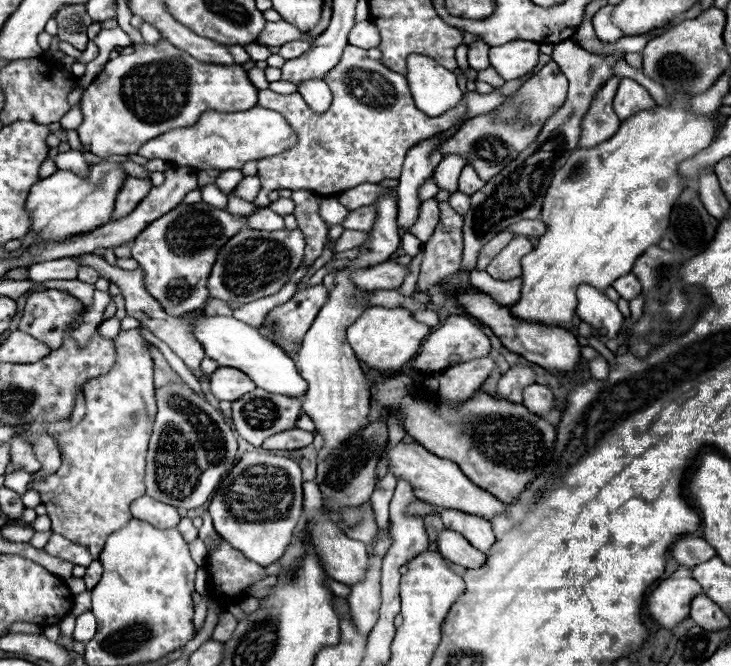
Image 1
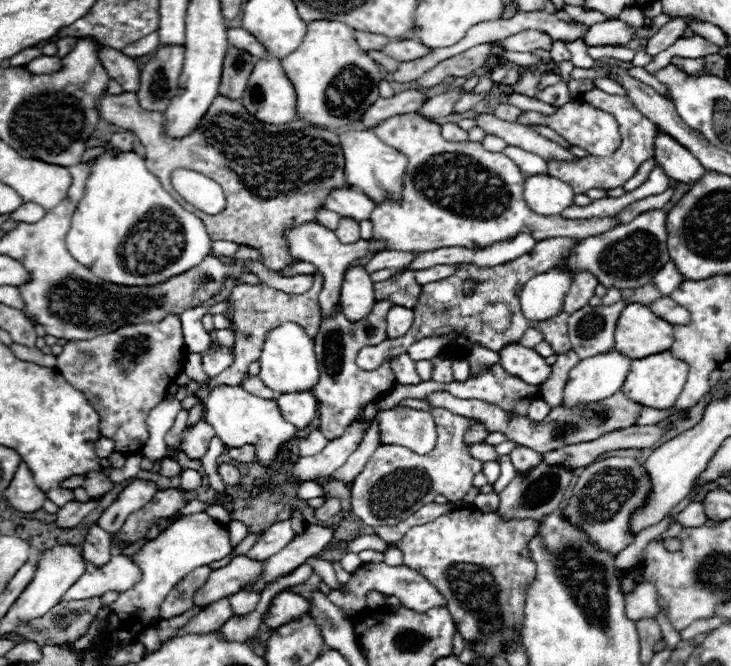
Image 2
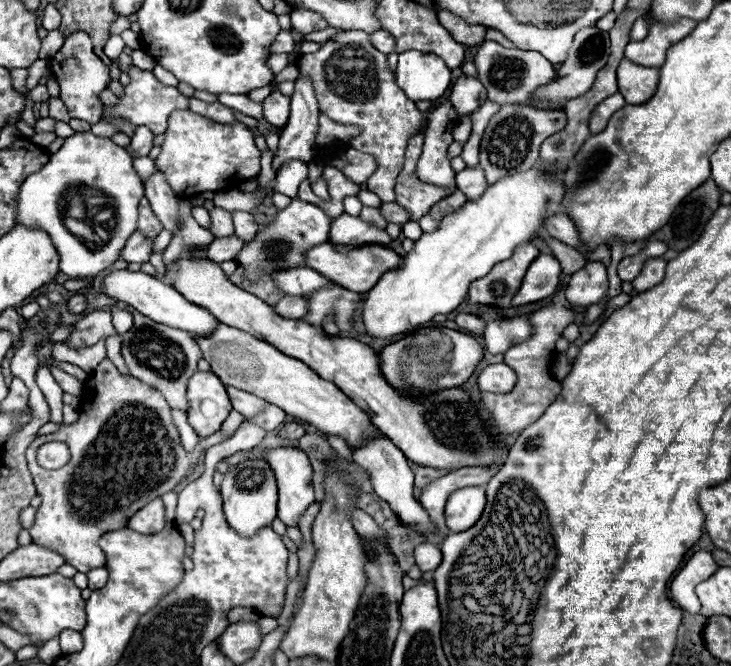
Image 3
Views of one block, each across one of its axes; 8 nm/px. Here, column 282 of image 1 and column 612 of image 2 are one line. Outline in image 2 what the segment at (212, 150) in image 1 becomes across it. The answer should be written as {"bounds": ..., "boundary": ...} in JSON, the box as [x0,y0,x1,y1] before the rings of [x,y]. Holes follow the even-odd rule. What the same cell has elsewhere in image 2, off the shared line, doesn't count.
{"bounds":[516,102,620,156],"boundary":[[[568,102],[562,108],[558,108],[554,114],[544,116],[540,112],[524,112],[518,116],[516,120],[518,124],[546,124],[552,130],[556,130],[564,140],[568,140],[572,146],[580,146],[584,148],[588,154],[594,156],[604,156],[604,154],[612,154],[618,146],[620,146],[620,132],[618,132],[618,124],[616,120],[600,110],[594,110],[588,104],[580,104],[580,102]]]}

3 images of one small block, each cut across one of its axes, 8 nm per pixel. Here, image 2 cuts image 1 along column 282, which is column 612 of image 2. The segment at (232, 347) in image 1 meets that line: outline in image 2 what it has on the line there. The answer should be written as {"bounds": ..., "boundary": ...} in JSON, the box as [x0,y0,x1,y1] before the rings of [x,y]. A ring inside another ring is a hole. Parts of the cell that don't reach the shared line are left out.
{"bounds":[564,350,630,406],"boundary":[[[616,350],[580,360],[568,376],[564,388],[564,406],[590,404],[620,392],[630,370],[630,358]]]}

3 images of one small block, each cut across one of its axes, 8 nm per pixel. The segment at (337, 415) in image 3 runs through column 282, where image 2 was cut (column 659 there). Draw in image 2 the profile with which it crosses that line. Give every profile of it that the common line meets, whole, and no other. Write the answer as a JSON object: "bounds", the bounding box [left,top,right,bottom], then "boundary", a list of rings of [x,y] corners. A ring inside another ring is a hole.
{"bounds":[622,350,688,408],"boundary":[[[670,350],[648,356],[648,358],[640,358],[640,360],[632,360],[628,378],[622,386],[622,392],[636,404],[642,406],[650,406],[650,408],[672,408],[676,398],[680,396],[684,384],[686,384],[686,376],[688,376],[688,366],[682,360],[672,358]]]}

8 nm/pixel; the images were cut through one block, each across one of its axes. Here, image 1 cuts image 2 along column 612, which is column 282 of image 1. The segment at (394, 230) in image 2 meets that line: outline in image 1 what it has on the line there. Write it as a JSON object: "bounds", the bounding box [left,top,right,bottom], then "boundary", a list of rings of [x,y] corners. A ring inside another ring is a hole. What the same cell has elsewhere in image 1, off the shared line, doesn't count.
{"bounds":[246,208,284,230],"boundary":[[[258,208],[252,216],[248,216],[248,222],[246,222],[248,228],[256,228],[256,230],[280,230],[284,228],[284,218],[276,212],[272,212],[270,208]]]}

